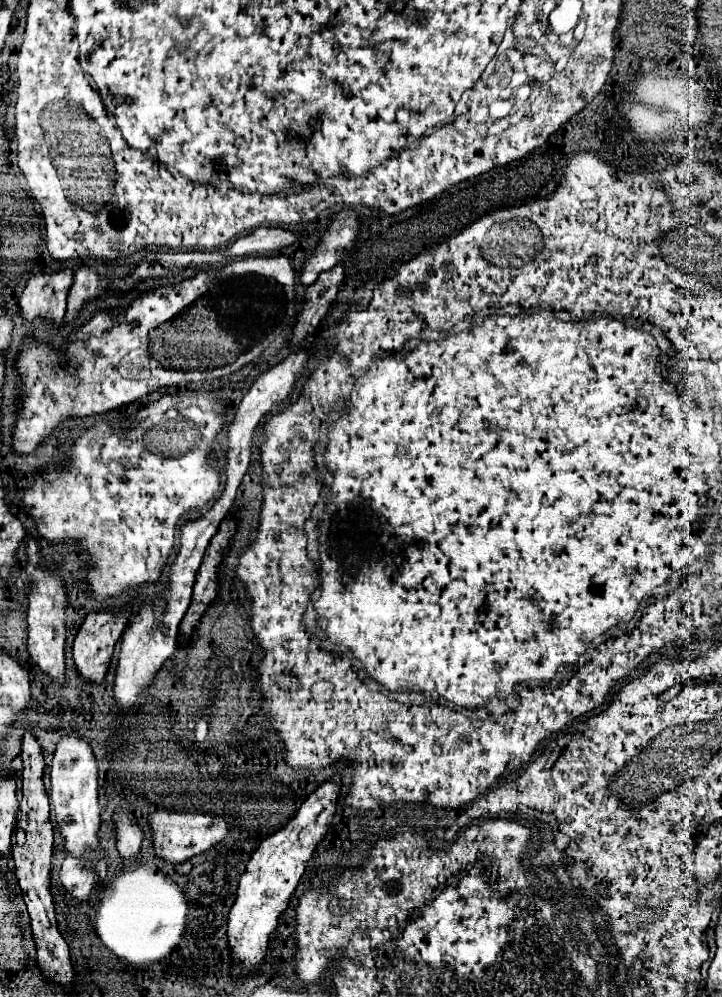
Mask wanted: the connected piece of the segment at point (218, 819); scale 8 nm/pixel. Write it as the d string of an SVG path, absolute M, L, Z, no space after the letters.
M158 810L148 816L148 826L152 830L152 848L158 858L164 862L180 864L188 858L206 852L210 846L218 844L228 834L228 824L222 816L206 816L206 814L180 814L180 812L168 812Z

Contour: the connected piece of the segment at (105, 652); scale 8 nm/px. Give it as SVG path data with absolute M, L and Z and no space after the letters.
M128 604L128 610L122 610L122 612L112 612L112 610L96 610L96 612L90 612L84 620L84 624L80 626L78 630L78 636L74 640L74 662L76 662L76 668L78 672L90 680L90 682L102 682L104 680L104 674L108 670L108 664L110 664L110 658L112 658L112 652L114 652L114 644L122 638L122 632L128 624L132 616L132 604Z

